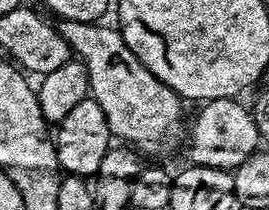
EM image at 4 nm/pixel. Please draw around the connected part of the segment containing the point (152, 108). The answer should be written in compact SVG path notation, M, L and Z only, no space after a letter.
M63 21L57 22L56 28L58 34L69 43L71 50L80 58L83 65L86 66L86 74L90 80L89 96L96 103L100 103L100 111L104 111L104 119L108 119L108 127L119 142L125 143L129 148L137 151L139 154L147 153L150 157L166 157L169 153L174 153L178 148L183 148L184 142L188 137L188 125L182 122L183 98L172 90L140 59L136 59L134 52L124 43L121 32L117 28L109 29L106 23L95 23L93 21Z

